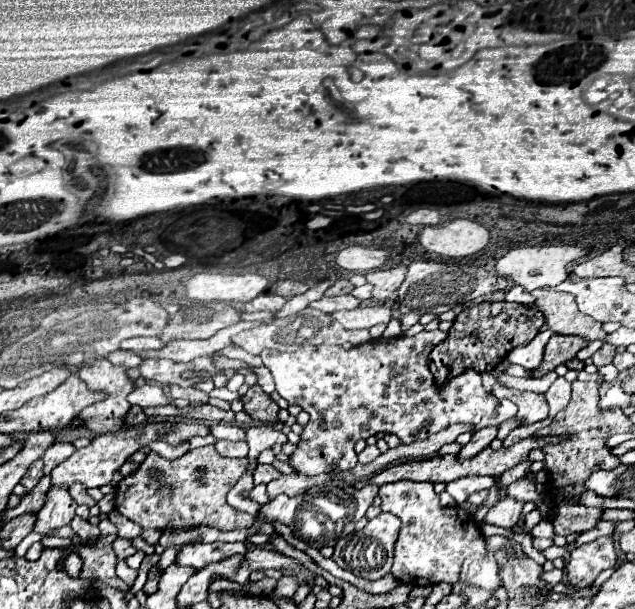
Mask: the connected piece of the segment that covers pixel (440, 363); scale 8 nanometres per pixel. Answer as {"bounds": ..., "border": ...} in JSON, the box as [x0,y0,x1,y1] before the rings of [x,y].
{"bounds":[429,302,543,386],"border":[[[481,302],[477,306],[465,308],[453,328],[449,330],[447,342],[435,346],[429,356],[429,370],[435,378],[435,386],[447,384],[451,378],[463,374],[463,370],[475,370],[479,374],[491,372],[499,366],[505,356],[523,344],[529,344],[543,324],[543,314],[527,308],[525,304],[509,304],[509,302]]]}

